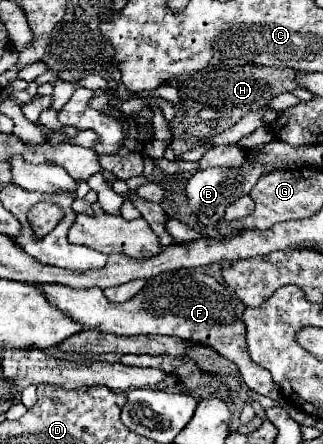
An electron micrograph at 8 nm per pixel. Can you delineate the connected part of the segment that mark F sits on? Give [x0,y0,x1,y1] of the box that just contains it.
[41,269,281,399]

